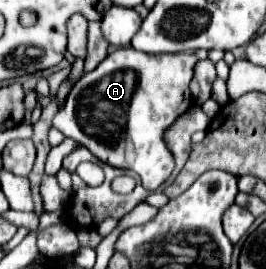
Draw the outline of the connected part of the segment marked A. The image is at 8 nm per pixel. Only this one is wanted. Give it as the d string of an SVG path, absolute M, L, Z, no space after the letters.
M122 47L122 49L116 49L116 51L112 51L94 71L90 71L90 73L84 73L80 79L78 79L78 83L70 89L70 93L68 93L68 97L66 97L66 103L64 103L64 109L62 111L58 111L56 113L56 117L54 117L54 121L52 121L52 127L56 127L60 133L64 133L66 137L72 137L72 139L76 139L76 141L80 141L84 147L88 147L100 161L104 161L104 163L108 163L108 165L112 165L112 167L118 167L118 169L132 169L132 171L136 171L138 175L140 175L140 179L142 179L142 185L148 189L148 191L156 191L168 177L170 177L170 173L172 173L172 169L174 169L174 157L172 157L172 153L168 151L168 147L166 147L166 143L164 143L164 131L186 111L186 109L190 109L190 105L194 103L194 99L192 99L192 95L190 95L190 89L188 89L188 85L190 85L190 79L192 79L192 69L194 69L194 65L196 65L196 61L198 61L198 57L194 55L194 53L172 53L172 55L148 55L148 53L142 53L142 51L136 51L136 49L132 49L132 47Z

